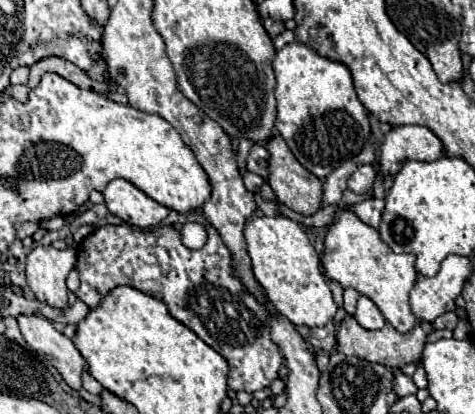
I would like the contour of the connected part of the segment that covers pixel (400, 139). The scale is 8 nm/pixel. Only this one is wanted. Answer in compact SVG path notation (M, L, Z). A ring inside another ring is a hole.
M397 126L383 136L379 172L373 184L373 194L377 198L385 196L383 178L395 176L405 160L431 162L443 156L441 140L425 126Z

